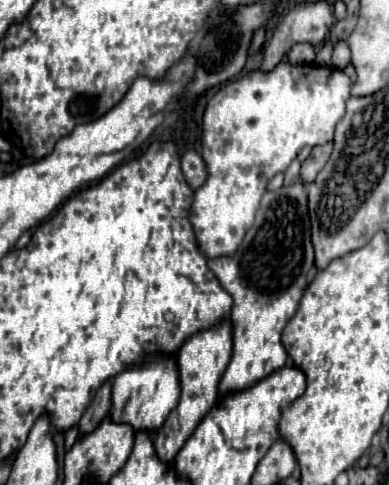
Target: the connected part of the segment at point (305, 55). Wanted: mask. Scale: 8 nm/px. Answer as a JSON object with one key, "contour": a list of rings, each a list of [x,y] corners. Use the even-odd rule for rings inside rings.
{"contour":[[[296,43],[288,53],[288,61],[292,65],[314,63],[314,57],[316,57],[316,51],[314,51],[314,45],[310,45],[310,43]]]}

